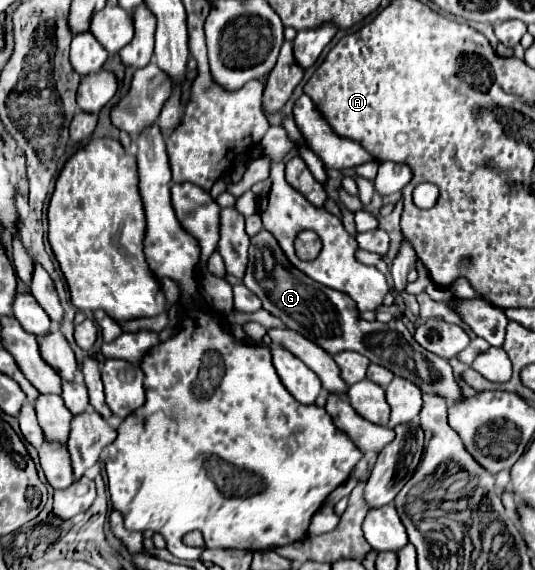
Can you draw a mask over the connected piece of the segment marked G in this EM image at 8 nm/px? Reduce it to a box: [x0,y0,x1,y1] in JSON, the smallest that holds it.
[244,229,462,401]

